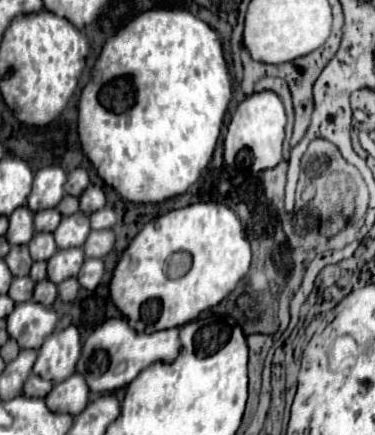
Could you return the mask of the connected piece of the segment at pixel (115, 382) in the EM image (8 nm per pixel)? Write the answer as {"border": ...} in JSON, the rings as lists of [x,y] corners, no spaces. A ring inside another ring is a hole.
{"border":[[[112,318],[106,320],[86,338],[80,362],[76,364],[76,372],[84,374],[92,392],[104,394],[128,386],[128,382],[132,382],[144,368],[158,360],[172,362],[178,350],[180,350],[178,330],[162,330],[160,334],[138,334],[128,326],[126,318]]]}

